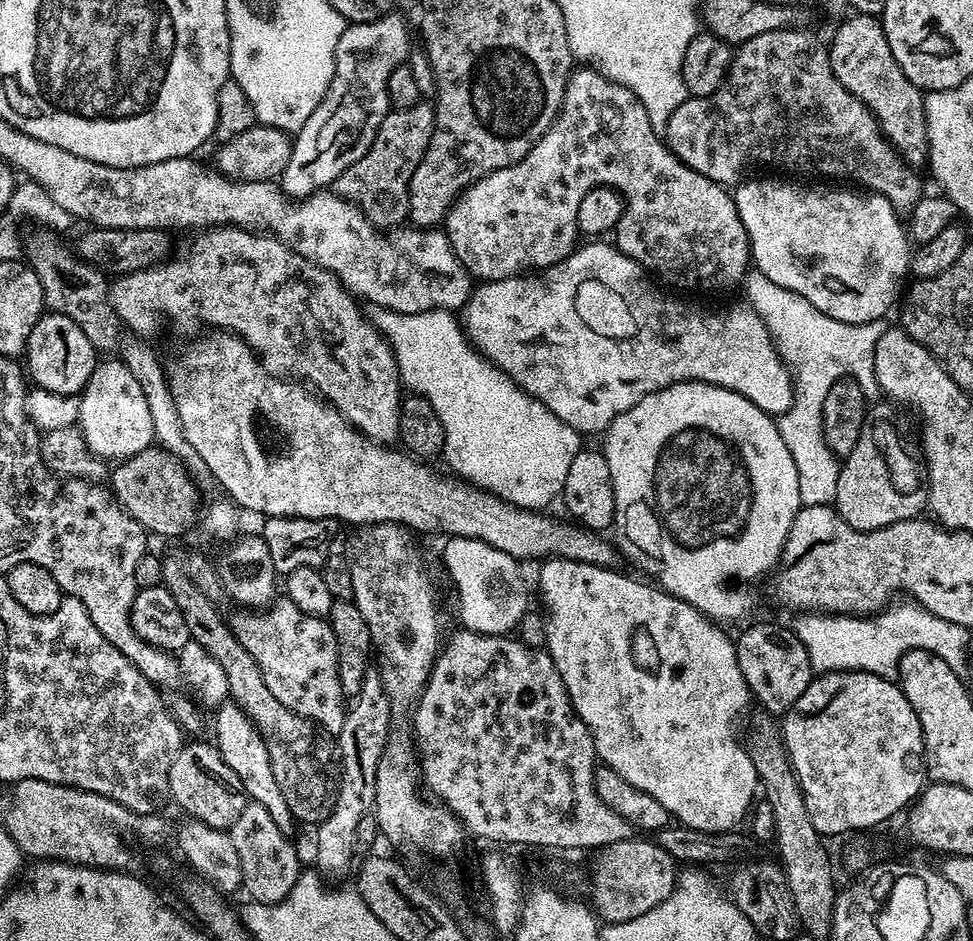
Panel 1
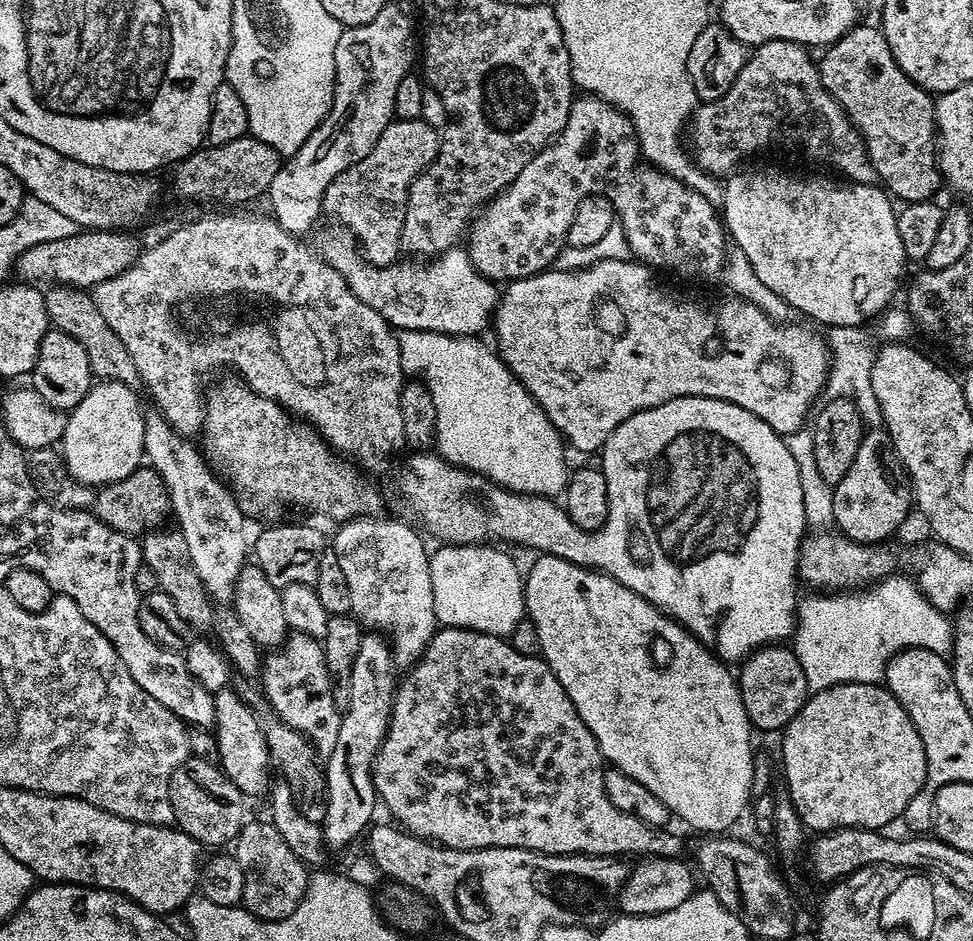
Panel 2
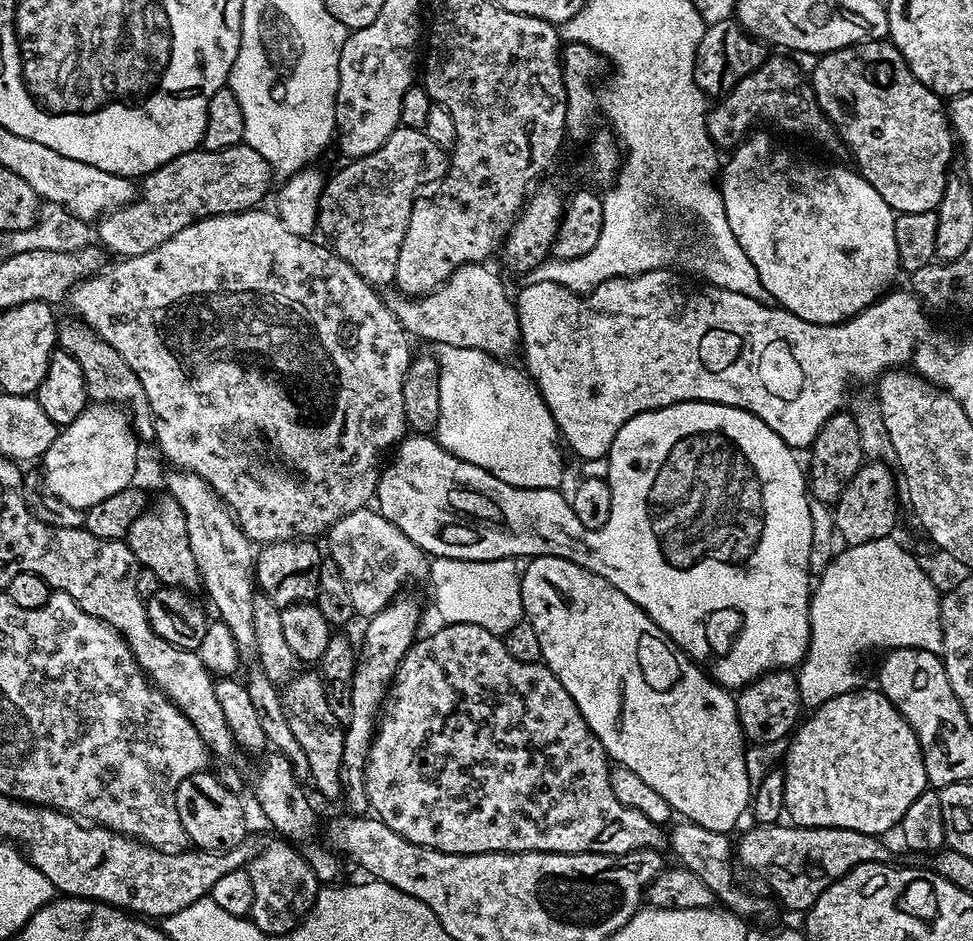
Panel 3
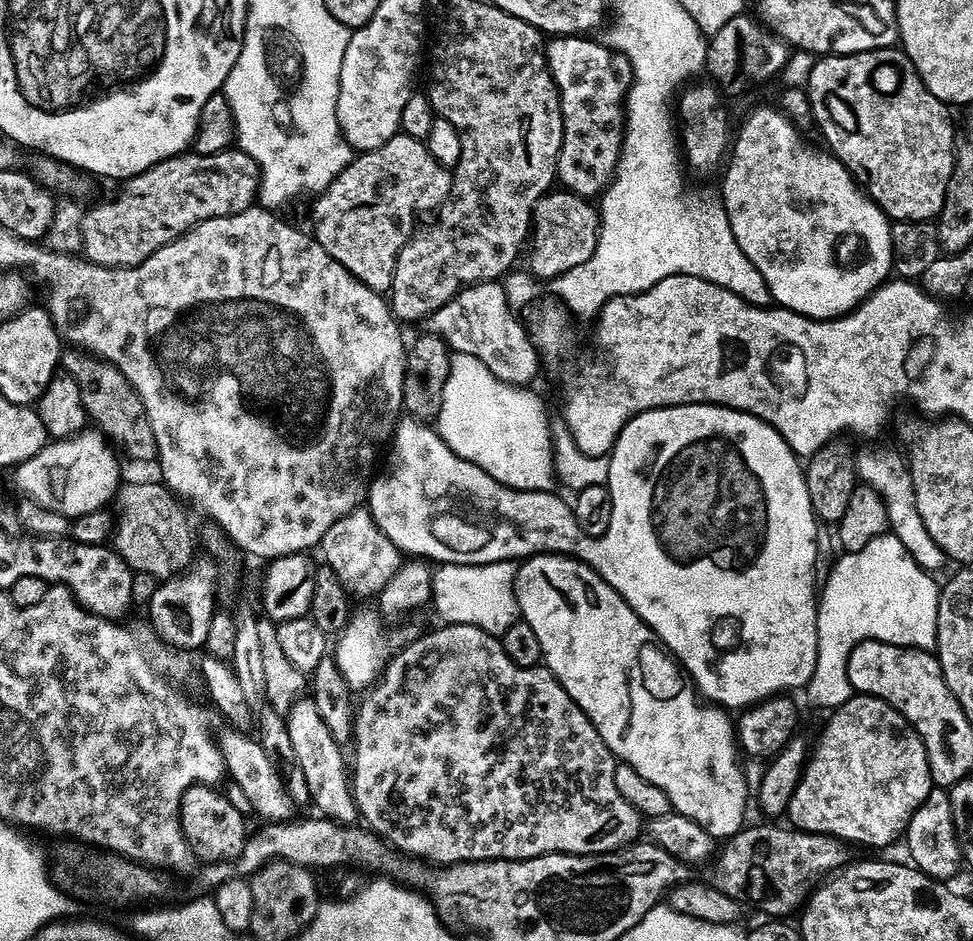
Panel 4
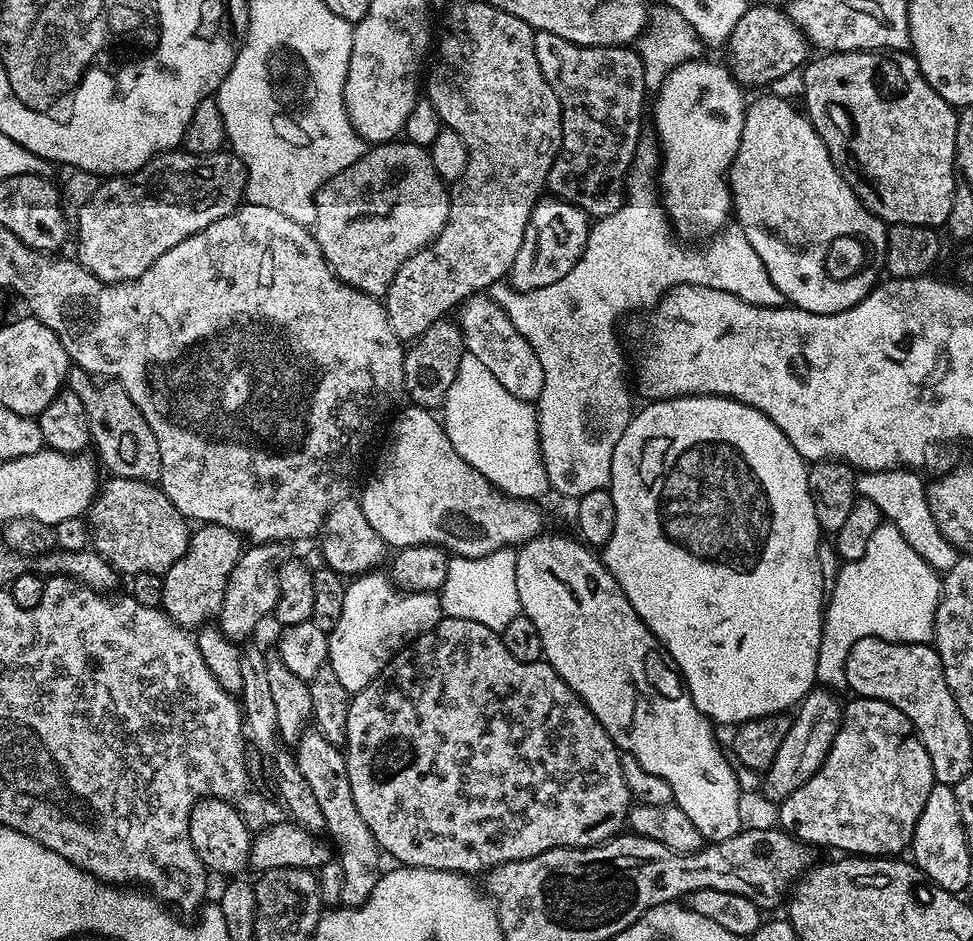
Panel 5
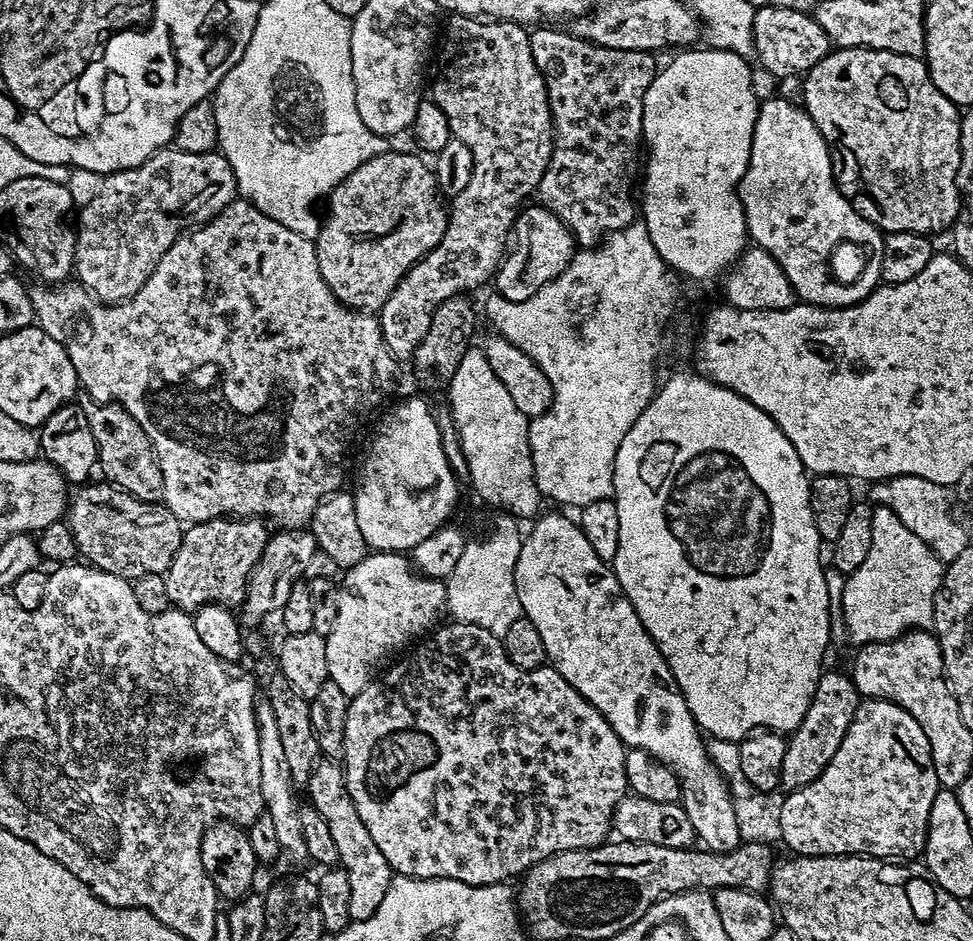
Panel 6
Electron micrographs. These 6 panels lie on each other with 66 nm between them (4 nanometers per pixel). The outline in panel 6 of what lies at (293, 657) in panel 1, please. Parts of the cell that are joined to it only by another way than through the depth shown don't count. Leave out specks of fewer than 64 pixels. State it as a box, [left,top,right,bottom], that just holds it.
[306,759,394,921]

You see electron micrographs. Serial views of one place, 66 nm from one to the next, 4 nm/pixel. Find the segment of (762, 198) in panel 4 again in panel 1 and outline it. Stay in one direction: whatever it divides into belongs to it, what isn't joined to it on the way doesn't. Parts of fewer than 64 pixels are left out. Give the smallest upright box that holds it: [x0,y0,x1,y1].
[734,180,910,324]

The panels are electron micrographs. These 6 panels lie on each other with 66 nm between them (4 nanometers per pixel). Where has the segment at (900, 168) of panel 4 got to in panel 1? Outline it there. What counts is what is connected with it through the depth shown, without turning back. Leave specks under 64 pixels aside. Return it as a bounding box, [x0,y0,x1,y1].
[828,15,928,166]

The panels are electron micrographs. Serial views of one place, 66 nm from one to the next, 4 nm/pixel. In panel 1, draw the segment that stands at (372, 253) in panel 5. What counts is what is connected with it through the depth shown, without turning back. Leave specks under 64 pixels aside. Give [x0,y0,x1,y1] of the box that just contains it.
[330,102,436,230]

